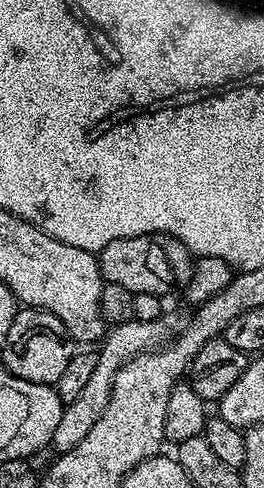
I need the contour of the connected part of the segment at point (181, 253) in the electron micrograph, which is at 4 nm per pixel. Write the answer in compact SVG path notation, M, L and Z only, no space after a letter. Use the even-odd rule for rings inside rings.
M143 234L142 236L110 240L110 244L106 244L106 248L99 250L98 261L100 263L100 276L105 283L122 285L132 294L150 292L151 294L167 296L175 286L176 289L182 288L190 280L194 255L191 250L186 248L186 244L182 244L176 238L171 238L168 234Z

